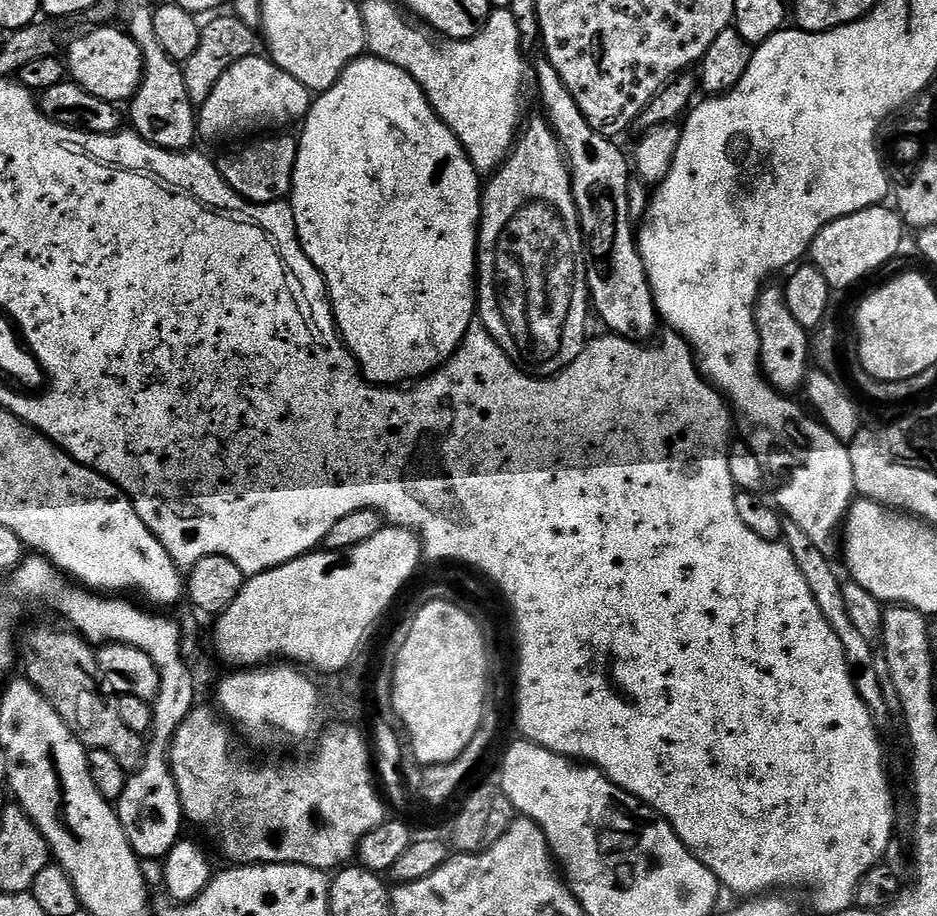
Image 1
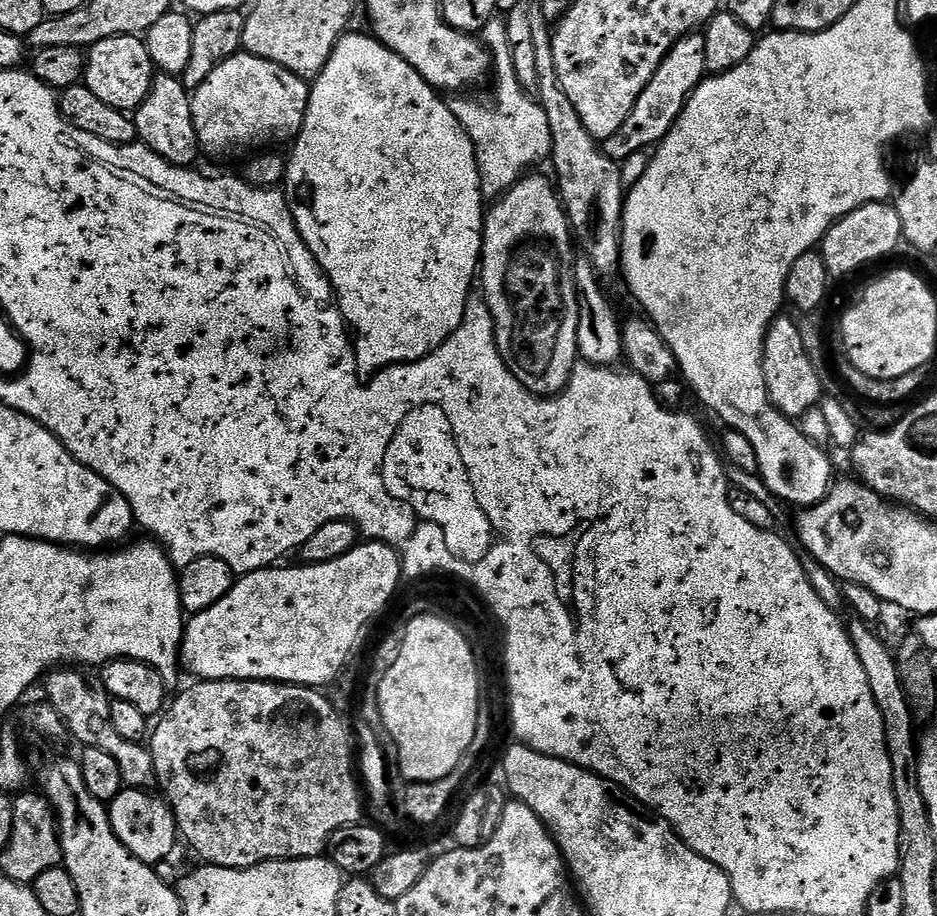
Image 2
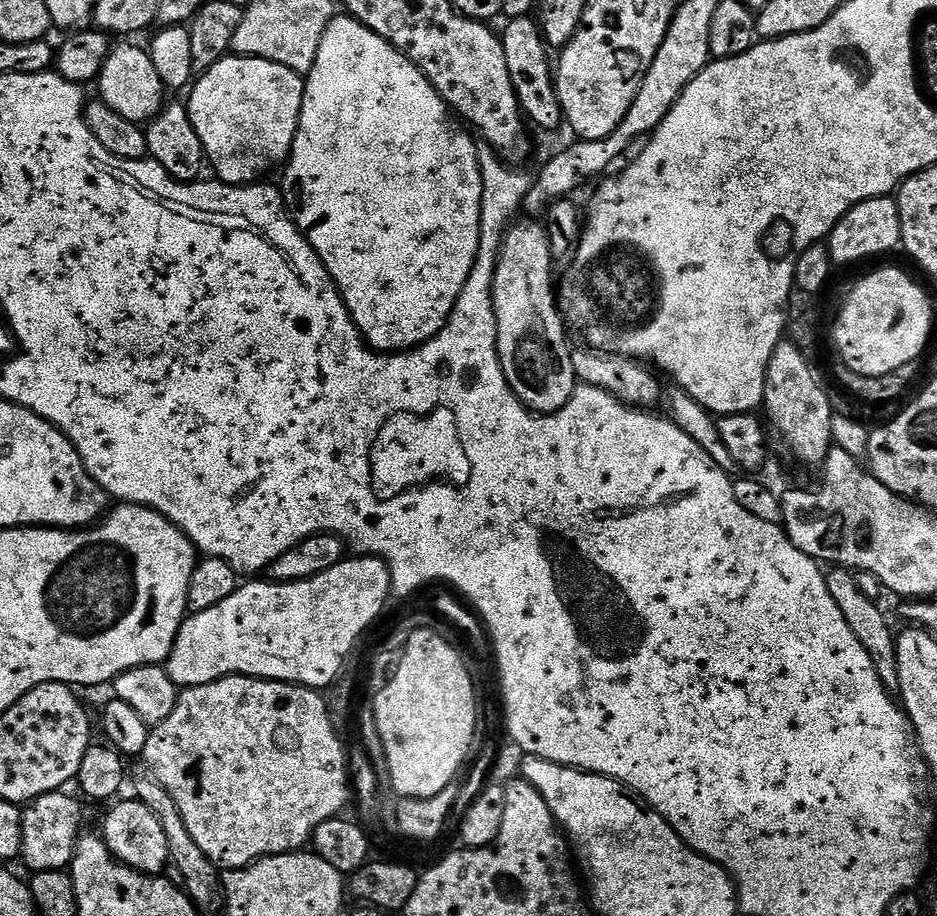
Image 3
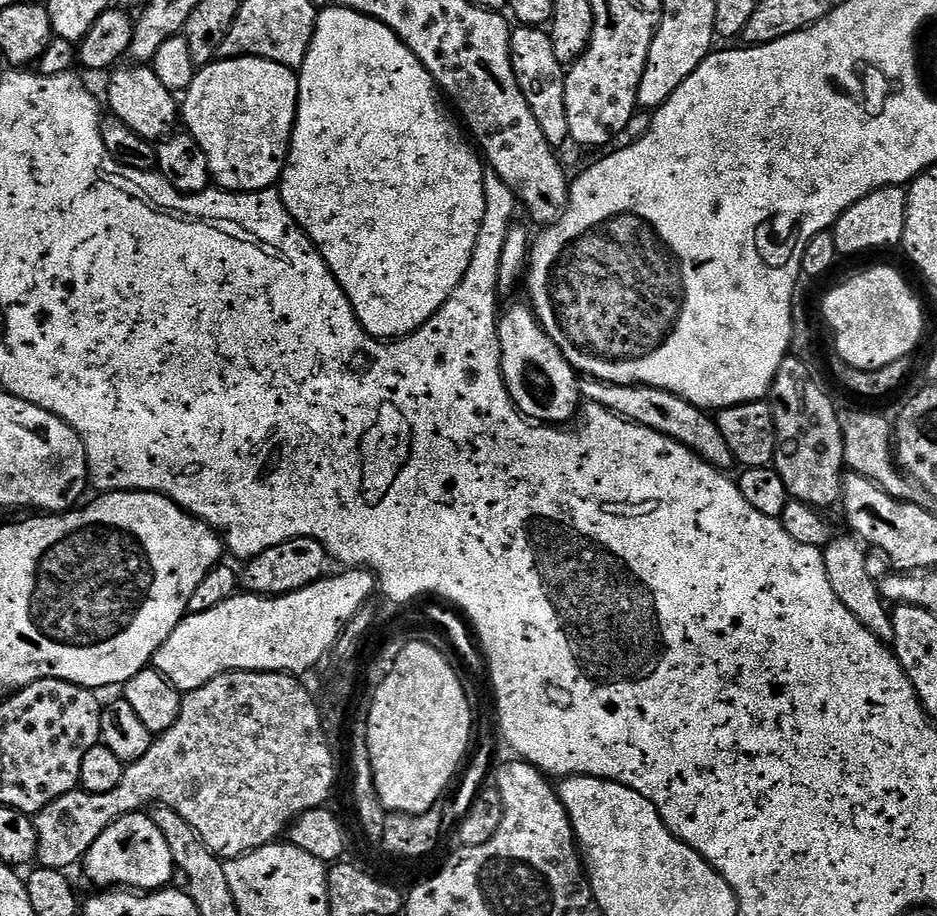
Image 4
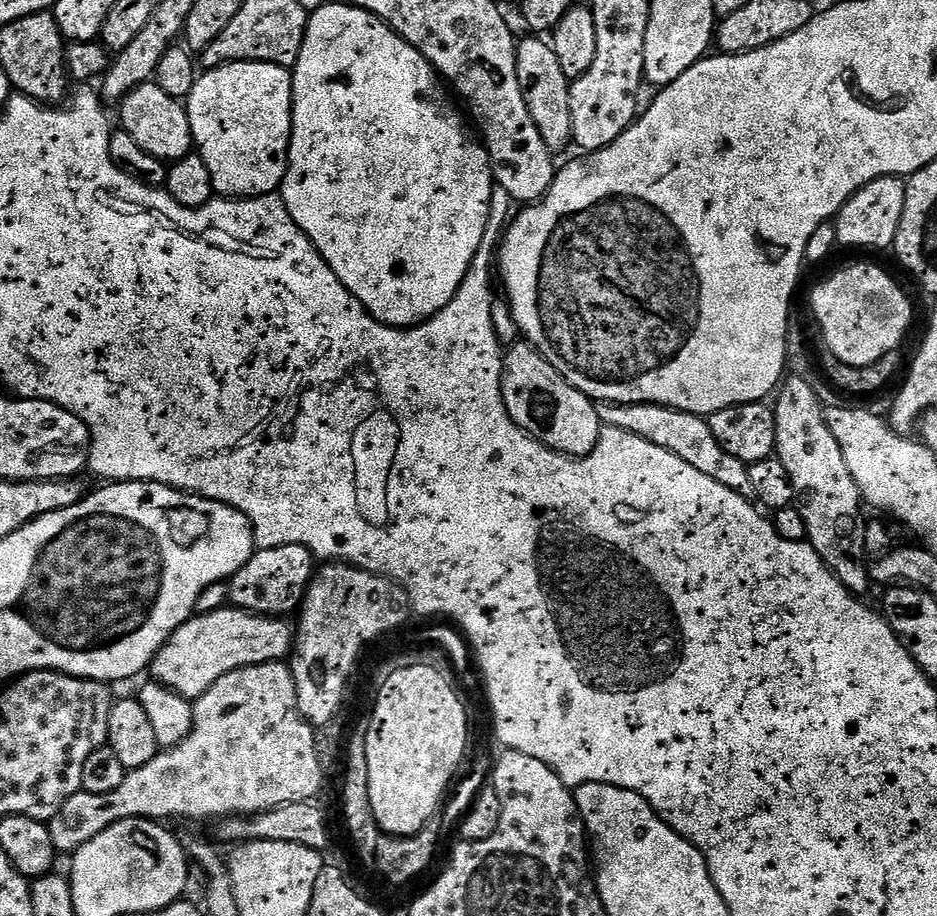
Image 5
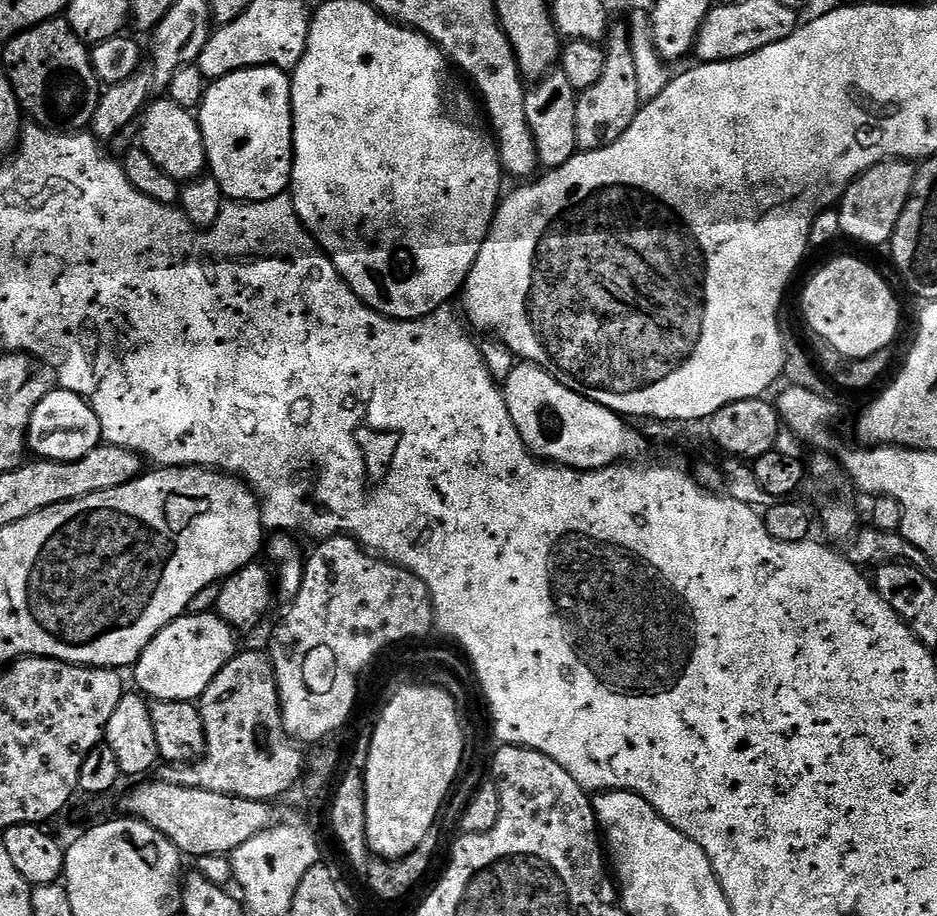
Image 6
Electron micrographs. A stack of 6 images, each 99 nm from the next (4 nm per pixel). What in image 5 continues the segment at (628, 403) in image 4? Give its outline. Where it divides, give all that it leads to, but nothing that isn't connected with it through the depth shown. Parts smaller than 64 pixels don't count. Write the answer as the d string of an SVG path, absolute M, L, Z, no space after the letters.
M596 404L601 425L626 430L630 434L638 434L638 438L646 438L646 442L654 442L654 446L662 446L662 450L670 450L670 454L678 454L682 462L690 462L694 470L714 478L714 482L726 486L726 490L734 490L739 496L754 497L754 486L750 486L750 474L746 462L742 458L734 458L727 450L722 450L718 438L714 438L714 430L710 430L707 419L698 414L690 414L686 410L667 408L661 404Z

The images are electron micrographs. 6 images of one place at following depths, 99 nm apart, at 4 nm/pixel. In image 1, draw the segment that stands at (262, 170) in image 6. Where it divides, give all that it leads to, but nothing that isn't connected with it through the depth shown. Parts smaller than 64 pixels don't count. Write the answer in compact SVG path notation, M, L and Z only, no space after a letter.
M253 54L242 58L242 62L234 62L234 66L230 66L230 70L226 70L226 74L218 78L218 86L214 86L210 98L206 98L206 102L199 105L198 132L203 139L205 136L208 140L228 140L231 136L248 136L251 132L272 134L277 130L288 130L291 124L299 125L308 115L313 99L313 93L309 92L306 86L302 86L298 78L286 74L286 70L279 68L267 55Z

